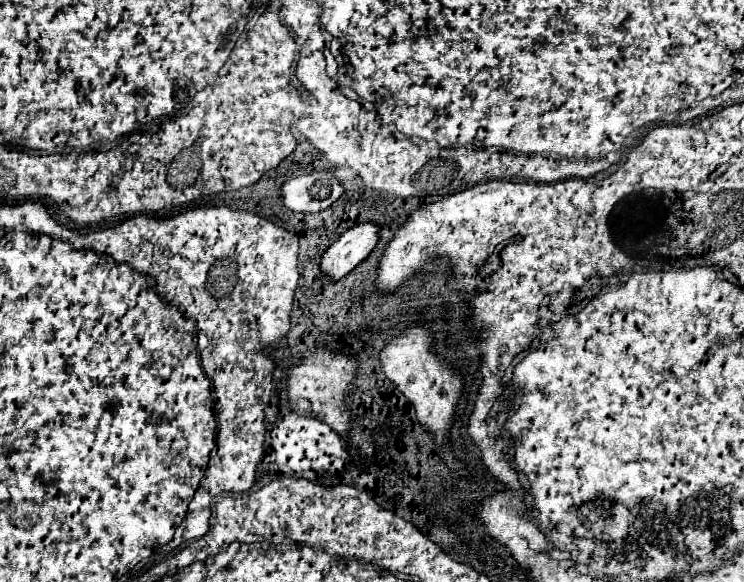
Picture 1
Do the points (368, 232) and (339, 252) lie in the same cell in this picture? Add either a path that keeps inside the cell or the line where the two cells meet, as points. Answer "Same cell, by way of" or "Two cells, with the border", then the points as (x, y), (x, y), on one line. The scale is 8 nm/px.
Same cell, by way of (340, 252)

